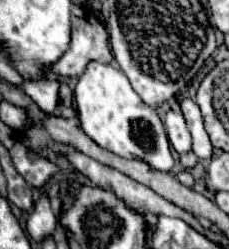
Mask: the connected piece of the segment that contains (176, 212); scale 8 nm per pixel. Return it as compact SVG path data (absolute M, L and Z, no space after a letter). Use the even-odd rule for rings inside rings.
M71 152L71 154L67 154L67 160L69 160L69 164L73 166L73 168L77 168L93 186L101 186L103 190L111 190L113 194L117 194L117 198L121 198L125 204L129 204L129 208L133 208L135 212L141 212L141 214L153 214L153 216L159 216L159 214L165 214L165 216L175 216L175 218L181 218L181 220L185 220L187 224L191 224L195 230L201 230L201 224L197 222L197 218L193 216L193 214L189 214L189 212L185 212L183 208L179 208L179 206L175 206L173 202L169 202L169 200L165 200L163 196L159 196L157 192L153 192L151 188L147 188L147 186L143 186L143 184L139 184L139 182L135 182L133 178L129 178L129 176L125 176L123 172L119 172L119 170L115 170L115 168L109 168L109 166L105 166L105 164L101 164L101 162L97 162L97 160L93 160L93 158L89 158L89 156L85 156L85 154L81 154L81 152Z

